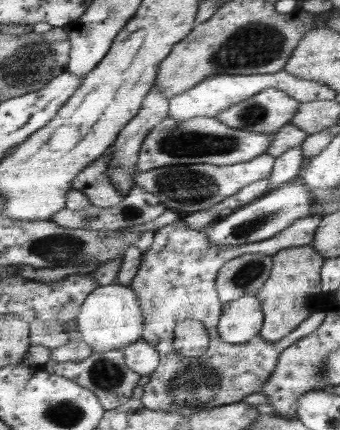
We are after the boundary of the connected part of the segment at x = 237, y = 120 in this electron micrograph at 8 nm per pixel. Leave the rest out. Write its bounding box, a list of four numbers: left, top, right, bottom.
[218,88,302,133]

